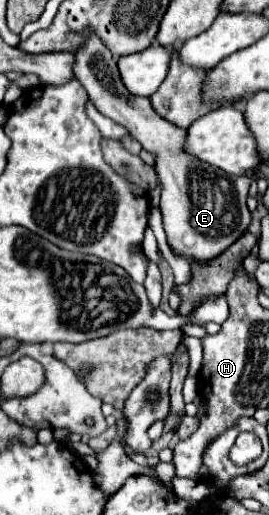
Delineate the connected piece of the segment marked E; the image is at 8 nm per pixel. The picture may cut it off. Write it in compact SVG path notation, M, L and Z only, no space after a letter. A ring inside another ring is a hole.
M92 35L86 45L76 51L74 57L74 75L84 85L96 109L114 123L122 125L136 141L140 141L146 151L152 151L152 155L156 155L154 169L162 187L160 211L164 217L168 245L174 255L196 261L210 261L220 255L250 227L252 215L246 207L250 179L246 175L228 175L218 167L196 159L194 155L186 155L184 129L160 117L148 97L134 97L128 93L120 79L116 59L96 35Z

